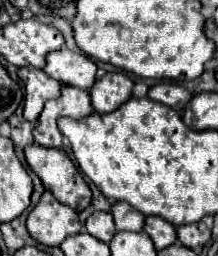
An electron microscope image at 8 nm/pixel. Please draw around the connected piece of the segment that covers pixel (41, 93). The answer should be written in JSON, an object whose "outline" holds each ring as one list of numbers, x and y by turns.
{"outline":[[22,67,22,69,18,69,18,75,24,81,24,89,26,89,24,117,34,123,38,119,38,115,42,113,44,103,48,99,54,99,60,95,60,83,56,83,56,79,48,77,42,69]]}

